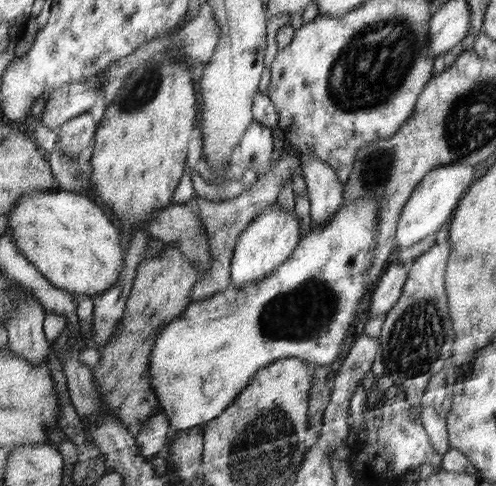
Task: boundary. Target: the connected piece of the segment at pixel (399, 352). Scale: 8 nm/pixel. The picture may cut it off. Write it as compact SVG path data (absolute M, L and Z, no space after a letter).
M451 240L434 244L410 264L409 278L397 304L386 314L380 337L383 363L393 384L404 387L408 402L420 408L429 381L444 370L453 357L455 324L449 312L449 298L445 290L447 262L451 256Z

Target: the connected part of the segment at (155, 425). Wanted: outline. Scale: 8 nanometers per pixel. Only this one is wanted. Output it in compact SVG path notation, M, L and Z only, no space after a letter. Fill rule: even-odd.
M157 413L149 418L144 422L144 427L140 427L139 433L135 433L137 441L143 442L141 454L145 454L147 460L153 460L169 446L172 431L165 413Z

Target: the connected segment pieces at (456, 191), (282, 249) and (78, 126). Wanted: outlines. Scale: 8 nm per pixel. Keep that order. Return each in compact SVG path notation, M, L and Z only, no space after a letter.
M469 164L447 165L432 170L428 176L423 178L420 185L417 185L413 196L404 206L400 222L397 228L397 243L399 248L408 248L424 241L427 237L434 238L454 216L461 199L467 194L467 190L477 180L475 178L475 166Z
M275 203L269 209L259 213L255 222L240 234L235 247L231 266L232 284L243 287L281 268L281 265L293 256L301 239L299 218L293 209L290 212L289 210L284 212L281 206Z
M89 113L82 114L66 122L58 133L58 142L65 155L77 158L85 148L95 142L99 123Z

